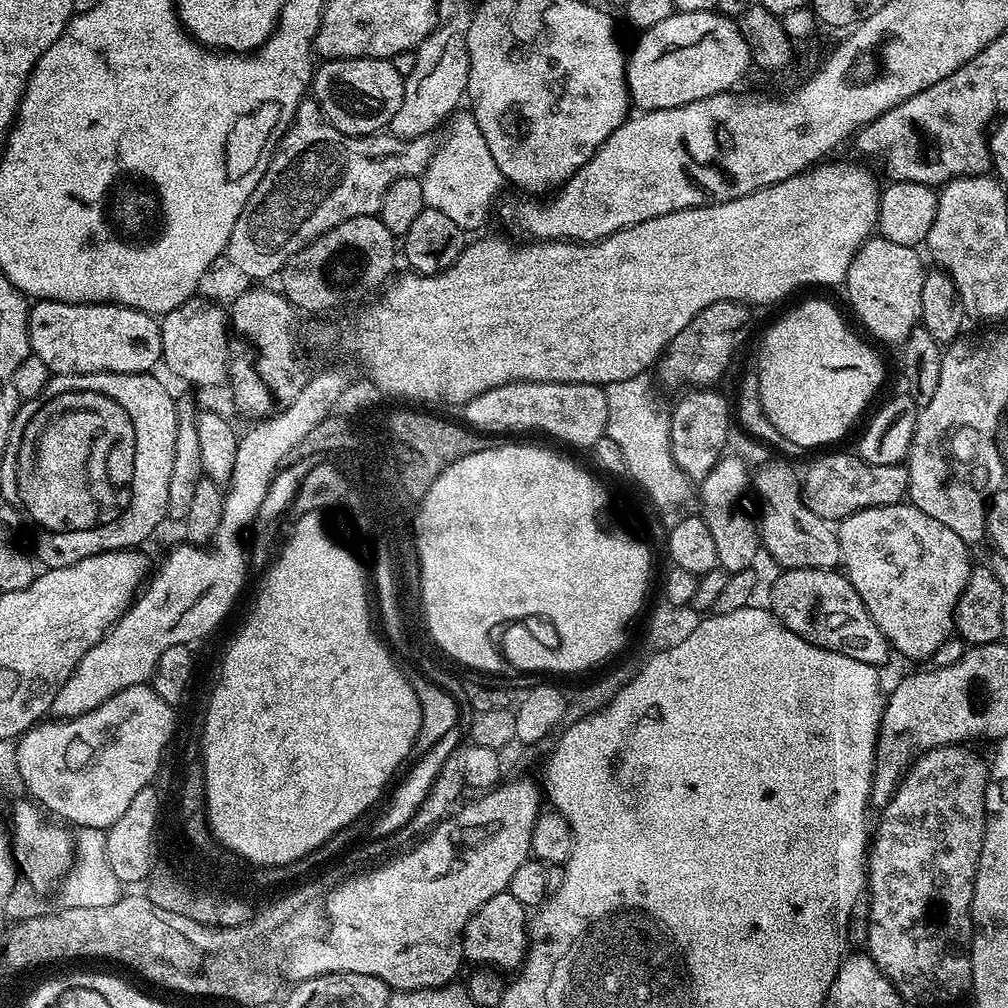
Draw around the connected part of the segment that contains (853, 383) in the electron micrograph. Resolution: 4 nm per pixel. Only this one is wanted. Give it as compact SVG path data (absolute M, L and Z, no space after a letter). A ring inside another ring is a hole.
M808 300L793 312L786 313L777 324L770 325L760 344L760 361L754 364L754 368L758 374L762 410L766 410L766 418L774 422L778 434L790 438L790 442L802 450L842 439L848 427L863 414L864 407L871 402L872 395L884 380L884 364L871 348L873 345L868 344L863 344L848 329L839 310L824 300Z

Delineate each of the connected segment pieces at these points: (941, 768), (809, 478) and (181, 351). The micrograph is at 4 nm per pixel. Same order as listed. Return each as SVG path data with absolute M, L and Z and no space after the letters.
M947 744L941 748L923 751L911 761L911 767L900 777L896 792L885 808L879 809L880 821L876 832L871 833L870 847L866 857L866 899L869 904L869 932L866 943L867 955L879 966L879 970L901 996L905 1003L940 1004L964 995L972 985L972 891L976 881L976 867L982 854L984 841L984 795L988 785L988 768L967 747L960 744Z
M844 452L820 456L802 472L804 505L814 510L818 518L839 522L863 508L899 504L907 497L908 470L903 463L878 466L852 456L847 456Z
M193 298L170 310L160 320L162 364L180 380L200 388L223 385L230 376L228 336L230 324L223 307L214 300Z

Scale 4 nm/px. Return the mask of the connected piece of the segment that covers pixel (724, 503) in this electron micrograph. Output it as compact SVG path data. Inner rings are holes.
M725 454L720 461L706 474L706 478L699 481L700 509L698 515L702 522L706 522L706 530L714 538L716 562L725 572L731 574L744 571L756 564L756 555L761 555L762 545L757 521L744 509L744 491L750 488L750 468L740 456Z

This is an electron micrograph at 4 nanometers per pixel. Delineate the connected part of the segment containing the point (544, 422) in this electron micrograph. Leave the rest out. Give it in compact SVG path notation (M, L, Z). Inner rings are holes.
M514 382L478 394L473 400L463 405L463 423L481 433L488 432L545 432L556 440L565 440L576 448L591 449L598 438L606 435L608 430L608 411L606 394L599 384L567 384L566 382Z

